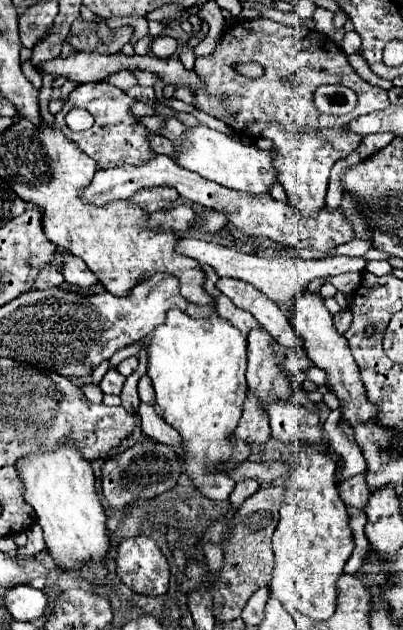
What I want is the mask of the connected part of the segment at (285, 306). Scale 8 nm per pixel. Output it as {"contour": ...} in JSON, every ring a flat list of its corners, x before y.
{"contour":[[178,239,174,245,174,251,180,255,186,255,190,259,196,259,198,263,210,265,218,277,234,277,240,281,246,281,258,289,264,291,266,297,270,297,284,313,292,311,294,299,298,291,304,291,308,283,316,277,330,277,340,275,348,271,362,271,366,261,362,257,328,257,320,261,306,261,306,259,292,259,288,255,282,257,258,257,258,255,246,255,242,251,234,251,226,245,204,241,204,239]]}

